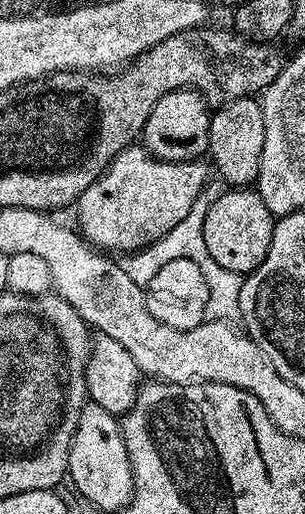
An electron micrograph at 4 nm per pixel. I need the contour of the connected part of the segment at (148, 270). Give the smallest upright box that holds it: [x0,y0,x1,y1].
[119,195,243,322]

